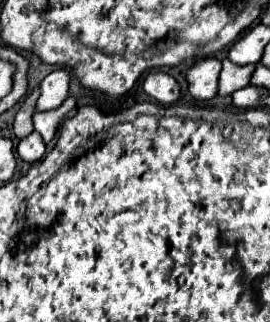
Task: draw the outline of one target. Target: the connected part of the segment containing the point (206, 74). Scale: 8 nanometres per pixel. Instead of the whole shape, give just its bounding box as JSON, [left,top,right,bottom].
[187,57,221,99]

